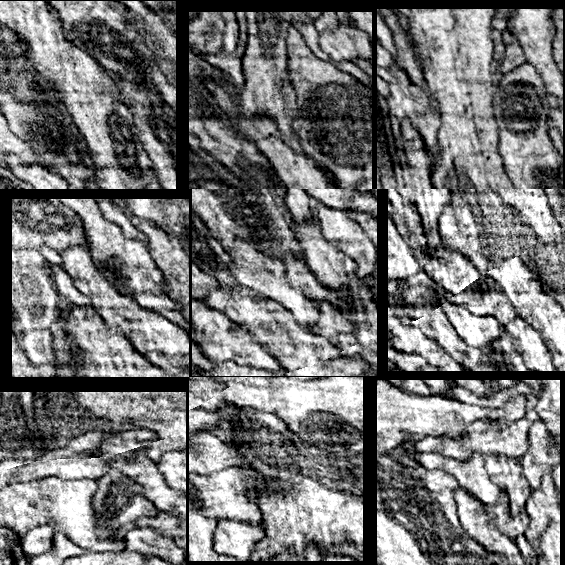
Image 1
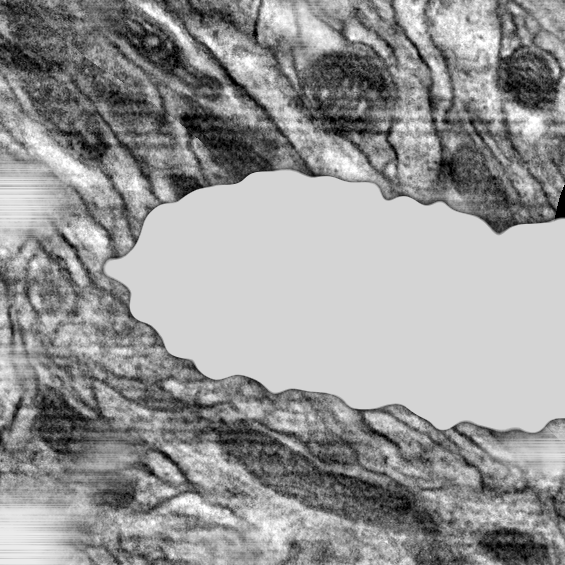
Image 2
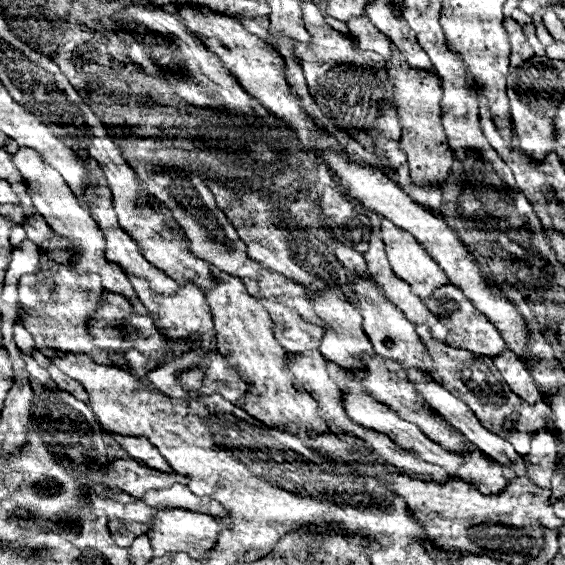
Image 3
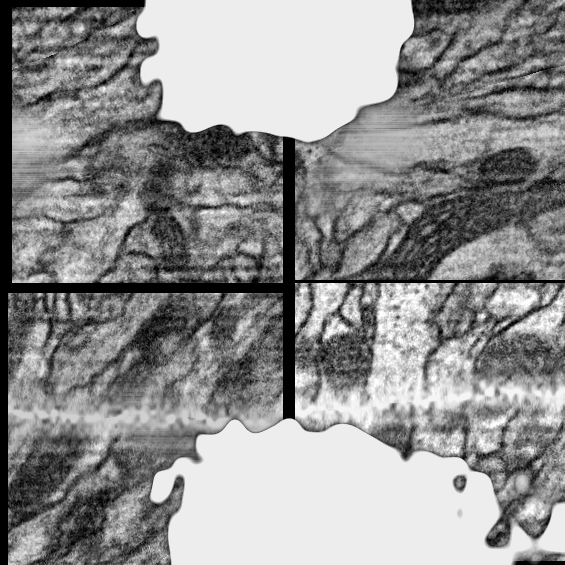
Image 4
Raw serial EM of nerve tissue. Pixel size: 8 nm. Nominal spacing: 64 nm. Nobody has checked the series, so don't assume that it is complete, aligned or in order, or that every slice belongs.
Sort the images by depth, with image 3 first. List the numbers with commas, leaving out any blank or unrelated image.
3, 2, 1, 4

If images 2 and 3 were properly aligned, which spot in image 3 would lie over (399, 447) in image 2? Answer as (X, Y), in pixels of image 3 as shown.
(388, 438)

